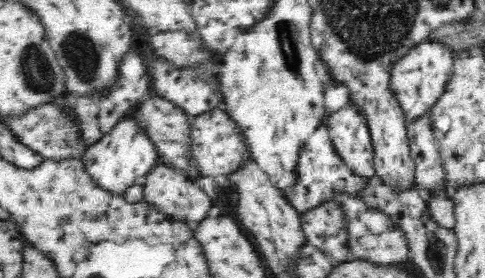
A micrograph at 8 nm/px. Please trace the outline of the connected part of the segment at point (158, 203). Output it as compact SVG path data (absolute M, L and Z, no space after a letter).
M169 162L153 166L153 169L141 181L143 182L144 202L155 205L161 214L175 217L185 223L203 221L213 205L211 197L201 187L197 187L194 180Z

